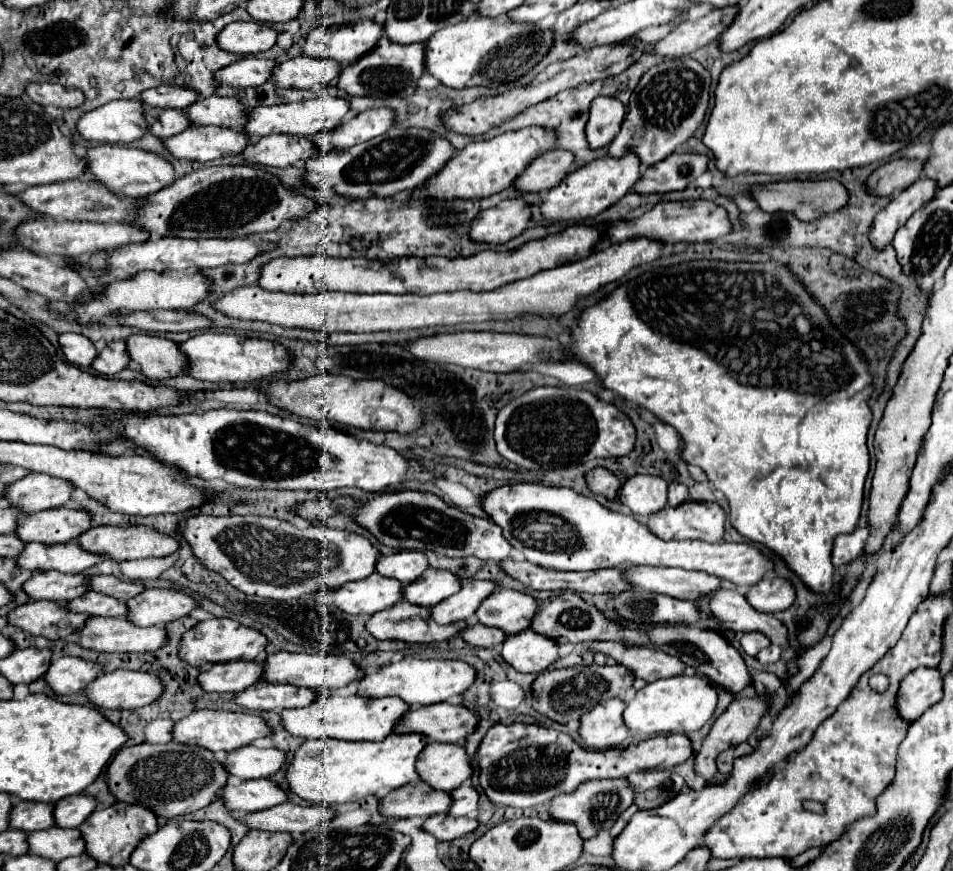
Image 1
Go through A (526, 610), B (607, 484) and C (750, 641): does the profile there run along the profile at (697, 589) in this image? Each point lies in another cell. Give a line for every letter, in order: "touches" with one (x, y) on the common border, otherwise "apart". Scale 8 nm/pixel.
A: apart
B: apart
C: apart

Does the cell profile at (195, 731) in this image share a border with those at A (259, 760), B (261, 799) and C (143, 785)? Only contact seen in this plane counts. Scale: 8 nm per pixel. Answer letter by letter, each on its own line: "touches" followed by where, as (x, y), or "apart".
A: touches (247, 744)
B: apart
C: touches (199, 745)

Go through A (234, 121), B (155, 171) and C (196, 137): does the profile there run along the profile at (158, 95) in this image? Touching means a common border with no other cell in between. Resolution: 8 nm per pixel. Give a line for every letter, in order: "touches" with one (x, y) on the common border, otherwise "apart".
A: touches (192, 103)
B: apart
C: apart

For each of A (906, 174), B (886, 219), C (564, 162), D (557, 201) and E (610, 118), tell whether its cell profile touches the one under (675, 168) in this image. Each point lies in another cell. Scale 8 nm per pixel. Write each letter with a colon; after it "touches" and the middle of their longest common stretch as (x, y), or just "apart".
A: apart
B: apart
C: apart
D: touches (640, 177)
E: apart

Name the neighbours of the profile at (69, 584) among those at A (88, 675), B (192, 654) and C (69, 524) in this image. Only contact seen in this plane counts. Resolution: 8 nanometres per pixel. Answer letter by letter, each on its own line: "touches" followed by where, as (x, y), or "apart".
A: apart
B: apart
C: apart

